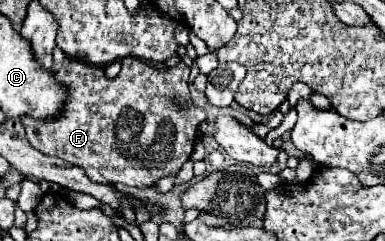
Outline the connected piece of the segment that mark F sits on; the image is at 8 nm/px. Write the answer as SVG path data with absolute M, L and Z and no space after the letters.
M128 57L122 59L122 71L116 79L108 79L102 67L72 61L56 71L56 79L68 89L68 101L64 111L54 121L34 121L22 117L26 137L44 155L60 157L72 165L86 169L86 175L98 183L124 183L130 187L152 187L158 179L174 175L192 155L198 125L206 119L204 109L196 107L188 97L188 73L190 69L180 63L174 69L158 69L148 63Z

